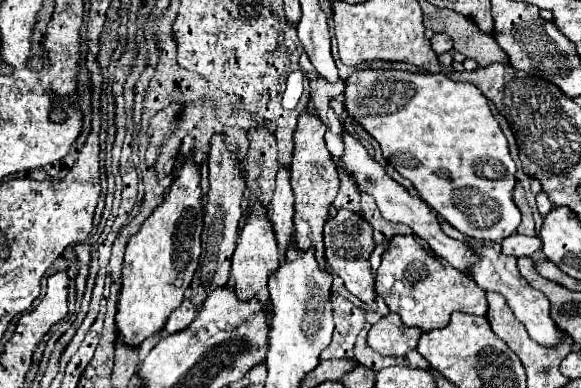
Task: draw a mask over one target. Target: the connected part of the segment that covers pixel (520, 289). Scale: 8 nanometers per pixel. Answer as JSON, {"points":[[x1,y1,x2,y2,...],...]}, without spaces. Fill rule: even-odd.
{"points":[[485,243,485,247,477,249,475,253,481,255,479,263,473,265,471,269,471,275,473,275,473,281,485,289,485,291,497,291,501,295,505,295,507,299,507,305,513,309,515,317,527,327,529,335,539,343,539,345,545,345,545,347,557,347,559,343,563,343,565,339,565,333,553,323,551,315,549,315,549,299,533,289,521,275,519,275,519,269,517,269,517,259,513,257,503,257,501,253,501,245,499,243]]}

